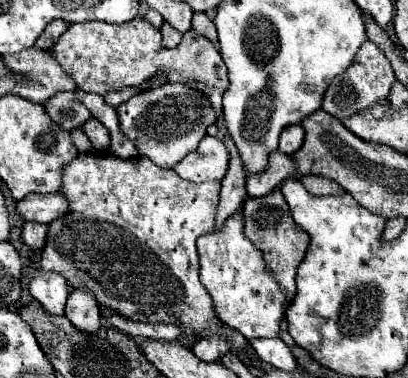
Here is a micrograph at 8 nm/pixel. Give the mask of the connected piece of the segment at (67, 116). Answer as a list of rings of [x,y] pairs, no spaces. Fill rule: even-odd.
[[[62,91],[56,93],[52,101],[46,101],[44,109],[64,129],[72,131],[82,127],[88,119],[92,119],[92,113],[86,109],[86,105],[76,97],[74,91]]]

